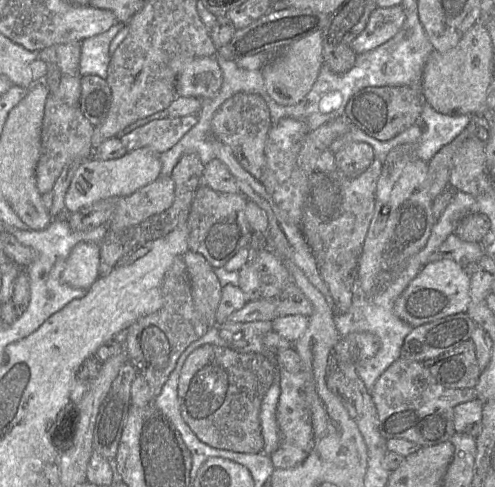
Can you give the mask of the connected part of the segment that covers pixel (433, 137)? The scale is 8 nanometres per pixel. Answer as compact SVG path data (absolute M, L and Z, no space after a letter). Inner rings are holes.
M425 103L418 120L412 124L408 129L398 134L394 138L381 141L377 140L355 126L352 126L350 131L342 137L336 139L330 146L332 152L337 152L342 146L350 142L365 142L369 144L374 151L375 158L379 159L382 163L386 161L388 154L396 147L402 144L415 144L415 155L417 158L429 162L436 153L438 153L444 146L452 142L468 125L468 123L475 123L470 121L469 115L446 115L434 110L428 103ZM421 126L424 126L424 129Z

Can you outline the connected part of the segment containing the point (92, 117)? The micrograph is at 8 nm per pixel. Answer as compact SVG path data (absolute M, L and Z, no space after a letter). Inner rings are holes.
M96 74L81 76L79 108L94 126L107 116L112 102L112 91L106 80Z

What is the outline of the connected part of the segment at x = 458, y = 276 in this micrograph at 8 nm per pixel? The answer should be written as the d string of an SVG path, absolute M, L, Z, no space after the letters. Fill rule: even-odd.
M450 259L426 263L394 302L394 313L412 327L466 312L470 303L471 272Z

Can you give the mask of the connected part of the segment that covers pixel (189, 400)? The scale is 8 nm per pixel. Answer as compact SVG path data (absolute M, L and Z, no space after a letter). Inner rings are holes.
M204 345L186 359L179 377L178 399L182 418L205 444L240 453L263 453L260 408L274 381L268 359L257 353L238 353Z

